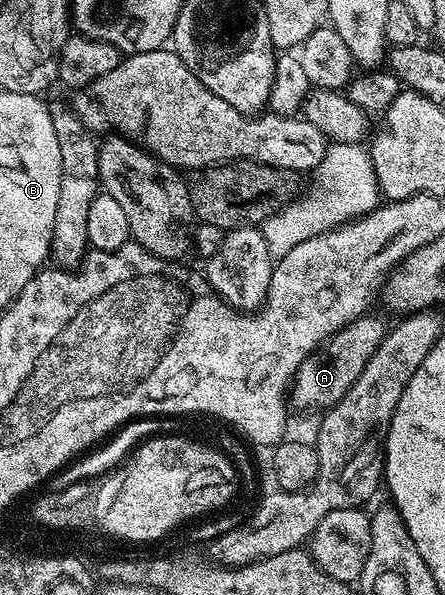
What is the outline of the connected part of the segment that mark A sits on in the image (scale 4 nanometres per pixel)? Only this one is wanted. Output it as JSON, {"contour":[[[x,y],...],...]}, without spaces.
{"contour":[[[366,314],[333,333],[305,359],[294,374],[291,385],[292,407],[297,407],[301,412],[313,412],[316,408],[328,410],[337,404],[339,398],[343,398],[343,394],[355,386],[355,378],[363,374],[363,366],[367,366],[371,354],[375,354],[383,342],[386,331],[387,323],[383,317]]]}

